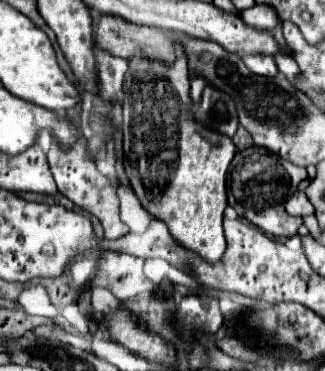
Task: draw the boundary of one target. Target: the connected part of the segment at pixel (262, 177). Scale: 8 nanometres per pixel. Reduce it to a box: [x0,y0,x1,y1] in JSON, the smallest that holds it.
[228,147,306,237]

